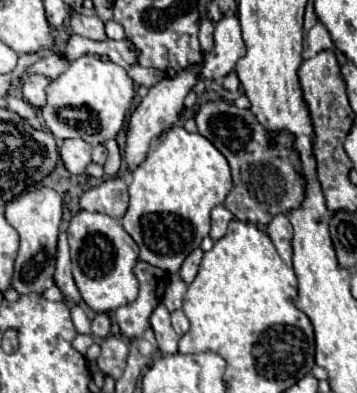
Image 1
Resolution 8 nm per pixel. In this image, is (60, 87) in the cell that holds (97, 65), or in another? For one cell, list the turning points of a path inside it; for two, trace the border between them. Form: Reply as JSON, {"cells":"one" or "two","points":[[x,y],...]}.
{"cells":"one","points":[[97,86],[69,94]]}

